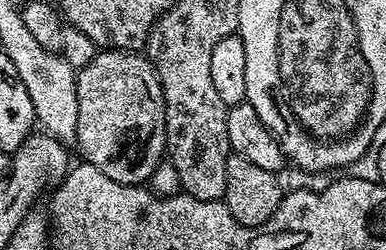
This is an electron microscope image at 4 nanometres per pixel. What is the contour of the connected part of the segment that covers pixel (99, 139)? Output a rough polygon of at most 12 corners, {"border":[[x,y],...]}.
{"border":[[103,49],[78,68],[74,146],[143,185],[167,146],[146,54]]}

